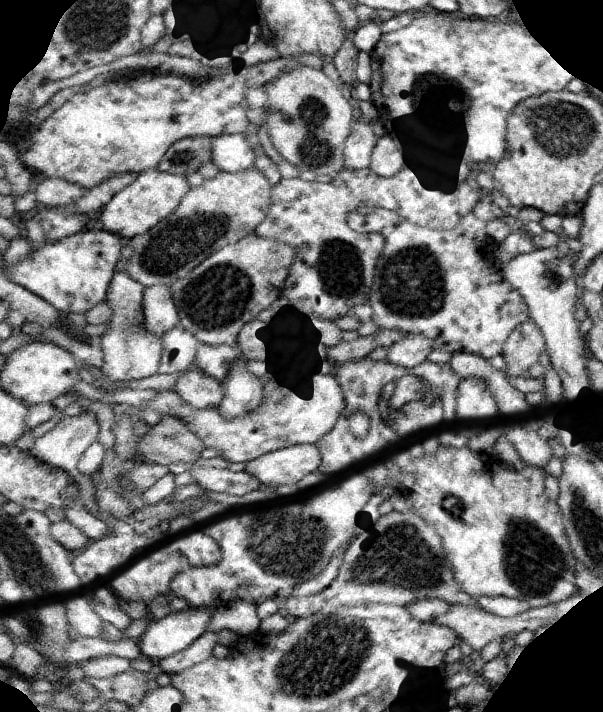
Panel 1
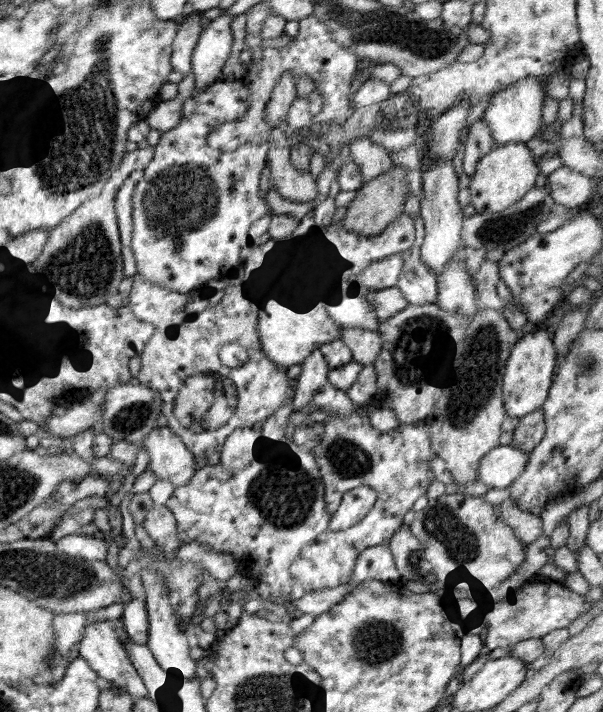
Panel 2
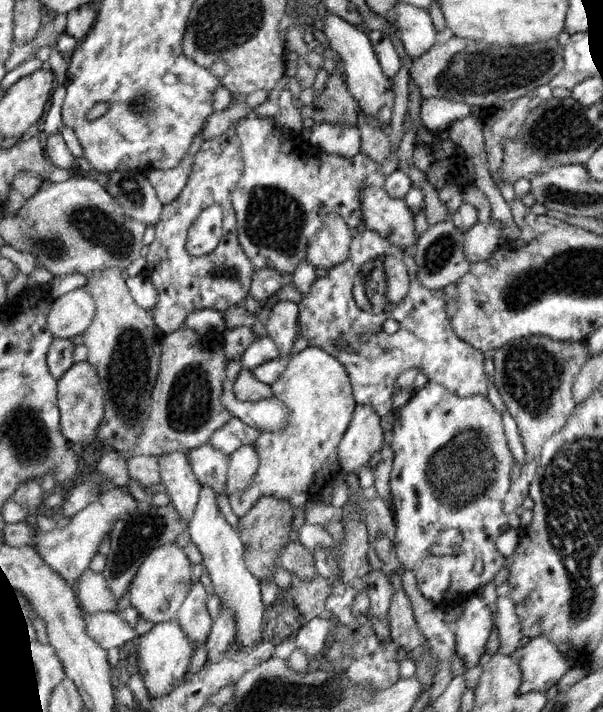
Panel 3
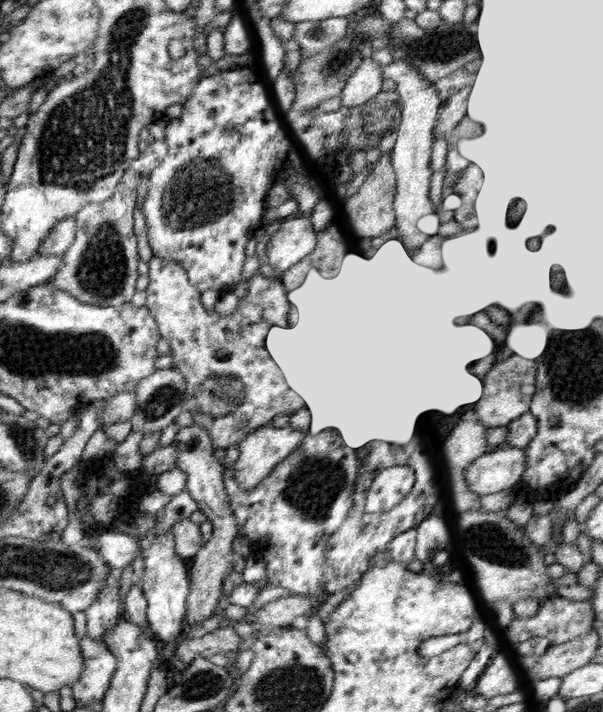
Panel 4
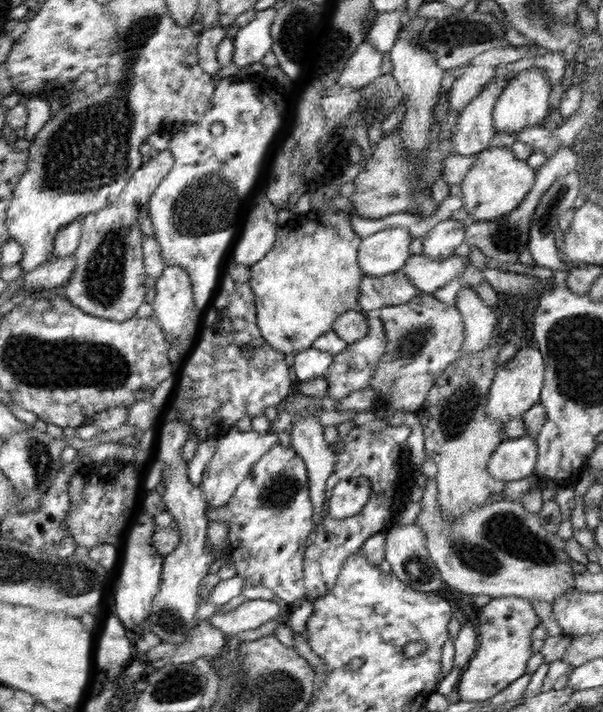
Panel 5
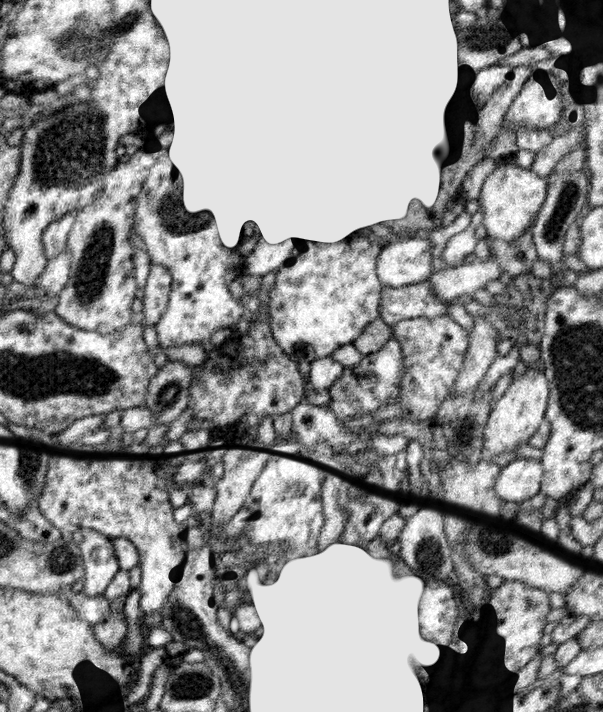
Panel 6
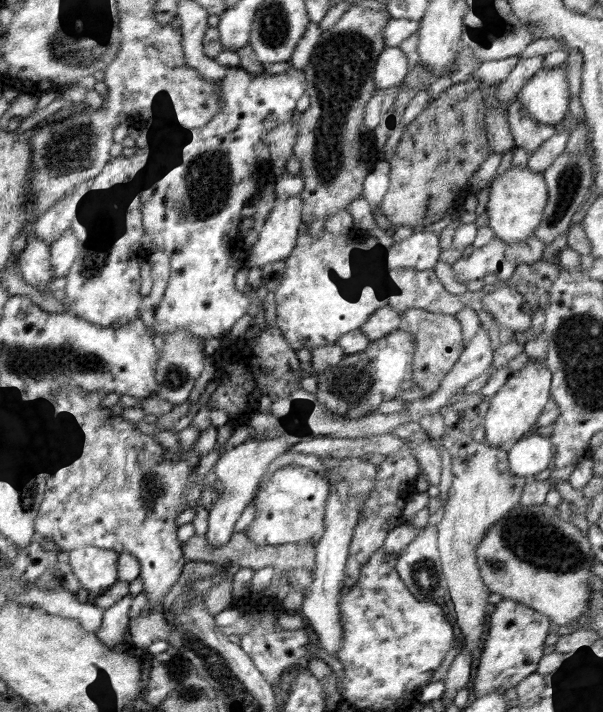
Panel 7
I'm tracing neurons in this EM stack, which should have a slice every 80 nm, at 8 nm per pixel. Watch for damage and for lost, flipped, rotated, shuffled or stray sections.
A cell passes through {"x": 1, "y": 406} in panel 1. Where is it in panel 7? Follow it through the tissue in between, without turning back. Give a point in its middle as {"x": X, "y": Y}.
{"x": 546, "y": 97}

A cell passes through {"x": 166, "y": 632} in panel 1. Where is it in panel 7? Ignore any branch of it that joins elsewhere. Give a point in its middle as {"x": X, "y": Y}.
{"x": 236, "y": 23}

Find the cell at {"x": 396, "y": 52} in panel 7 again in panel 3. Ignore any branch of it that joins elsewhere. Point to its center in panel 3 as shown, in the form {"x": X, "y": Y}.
{"x": 310, "y": 638}

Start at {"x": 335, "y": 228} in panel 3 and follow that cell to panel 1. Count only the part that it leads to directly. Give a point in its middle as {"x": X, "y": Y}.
{"x": 411, "y": 349}

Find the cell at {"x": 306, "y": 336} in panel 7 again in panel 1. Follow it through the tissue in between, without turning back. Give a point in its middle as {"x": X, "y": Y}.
{"x": 304, "y": 415}

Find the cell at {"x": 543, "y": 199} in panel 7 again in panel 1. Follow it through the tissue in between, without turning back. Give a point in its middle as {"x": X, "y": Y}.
{"x": 35, "y": 372}

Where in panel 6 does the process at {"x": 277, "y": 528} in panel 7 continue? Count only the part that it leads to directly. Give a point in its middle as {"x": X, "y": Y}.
{"x": 286, "y": 501}

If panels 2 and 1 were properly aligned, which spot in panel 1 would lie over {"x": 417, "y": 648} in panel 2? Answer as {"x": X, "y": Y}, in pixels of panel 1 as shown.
{"x": 410, "y": 67}

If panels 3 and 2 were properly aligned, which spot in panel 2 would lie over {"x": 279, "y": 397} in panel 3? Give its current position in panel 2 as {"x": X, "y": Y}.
{"x": 335, "y": 323}

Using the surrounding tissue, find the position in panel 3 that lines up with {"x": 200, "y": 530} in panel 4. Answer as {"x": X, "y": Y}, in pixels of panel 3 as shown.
{"x": 358, "y": 151}

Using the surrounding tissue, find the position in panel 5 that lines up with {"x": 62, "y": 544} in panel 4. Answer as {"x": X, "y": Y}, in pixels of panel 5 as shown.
{"x": 72, "y": 552}

